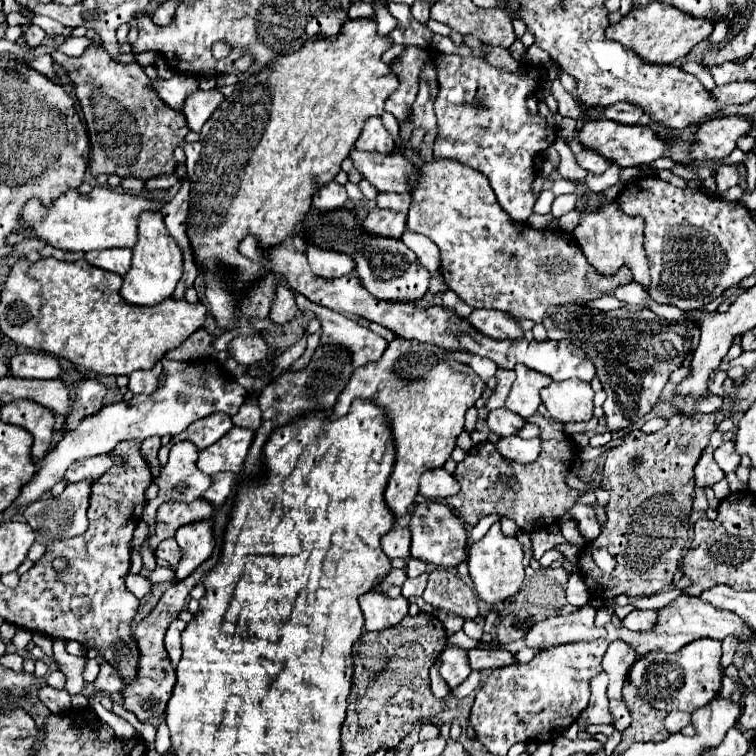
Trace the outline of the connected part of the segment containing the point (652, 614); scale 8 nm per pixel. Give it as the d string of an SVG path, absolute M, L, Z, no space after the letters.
M633 610L621 622L623 622L623 628L627 630L643 632L643 630L649 630L657 622L657 612L655 610Z

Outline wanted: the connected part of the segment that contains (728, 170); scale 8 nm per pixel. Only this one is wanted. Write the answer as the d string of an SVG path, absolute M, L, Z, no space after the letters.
M735 164L721 166L715 172L715 180L717 180L717 192L719 194L723 194L729 186L737 186L739 184L739 166L735 166Z

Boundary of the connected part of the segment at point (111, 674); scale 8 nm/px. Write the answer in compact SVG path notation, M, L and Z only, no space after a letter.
M103 662L101 664L101 672L95 680L95 690L97 692L107 692L107 694L115 694L119 692L121 688L125 686L123 678L119 678L119 672L109 664L109 662Z

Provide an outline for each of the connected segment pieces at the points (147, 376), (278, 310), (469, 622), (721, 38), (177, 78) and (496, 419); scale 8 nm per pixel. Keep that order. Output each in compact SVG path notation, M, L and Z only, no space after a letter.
M155 364L151 370L137 370L129 376L129 390L133 394L153 394L161 376L161 364Z
M281 282L277 284L275 288L275 302L271 306L271 312L269 312L269 318L277 324L285 324L289 322L297 312L297 304L295 304L295 294L283 286Z
M465 619L462 630L471 639L479 641L483 635L483 627L473 619Z
M719 20L719 22L715 24L715 30L713 30L711 36L709 36L711 46L719 46L721 42L725 42L727 34L729 34L729 22L727 22L727 20Z
M175 72L169 80L151 80L151 86L155 90L155 94L173 110L181 110L183 100L199 90L200 78L197 76L189 76L183 72Z
M499 408L489 412L487 416L487 426L491 428L491 432L495 432L497 436L505 438L505 436L515 436L523 426L527 424L525 418L521 418L519 414L507 410L507 408Z

